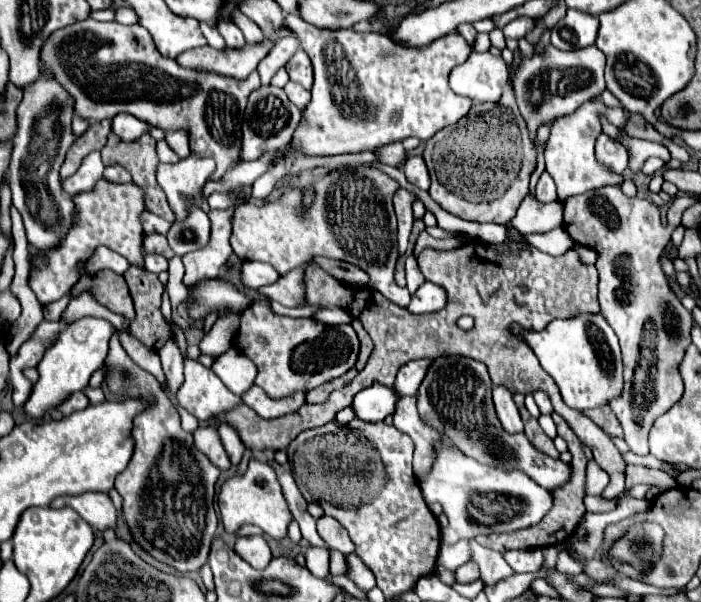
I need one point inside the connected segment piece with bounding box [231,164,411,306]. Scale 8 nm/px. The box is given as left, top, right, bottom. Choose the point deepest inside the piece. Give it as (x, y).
(352, 219)

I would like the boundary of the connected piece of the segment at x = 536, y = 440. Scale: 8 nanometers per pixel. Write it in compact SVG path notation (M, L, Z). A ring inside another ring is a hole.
M517 392L517 394L515 394L515 404L519 406L521 418L523 418L523 422L525 422L525 434L527 434L527 438L529 438L531 444L535 444L535 448L541 450L543 454L547 454L547 456L551 456L551 458L559 458L559 450L555 448L553 440L541 430L541 426L537 424L537 420L527 412L523 400L525 400L525 394L519 394L519 392Z

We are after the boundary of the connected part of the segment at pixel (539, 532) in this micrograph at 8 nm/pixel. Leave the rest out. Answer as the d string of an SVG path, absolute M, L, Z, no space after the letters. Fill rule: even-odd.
M557 412L551 414L555 424L557 424L557 434L561 438L567 440L569 444L569 452L573 454L573 460L571 460L571 466L573 466L573 476L571 480L557 488L553 492L555 496L555 504L553 504L553 510L535 526L529 526L529 528L523 528L523 530L515 530L515 532L507 532L507 534L489 534L489 536L477 536L475 540L481 544L481 546L487 546L491 550L497 550L497 552L503 552L503 550L519 550L519 548L543 548L543 546L553 546L553 544L559 544L561 540L567 540L567 536L571 536L579 524L579 520L585 516L585 504L583 504L583 498L585 498L585 464L587 464L587 456L583 456L583 444L581 440L571 432L571 426L565 424L563 416L559 416Z

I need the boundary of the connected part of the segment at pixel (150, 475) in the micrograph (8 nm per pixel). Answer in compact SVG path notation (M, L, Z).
M117 330L109 340L105 366L105 382L111 394L147 402L145 410L133 420L133 456L115 480L115 488L123 496L123 516L137 544L153 558L169 564L181 574L197 572L207 562L209 546L217 530L213 486L219 478L219 468L197 452L193 436L181 430L177 408L167 400L157 378L131 360L119 342Z

